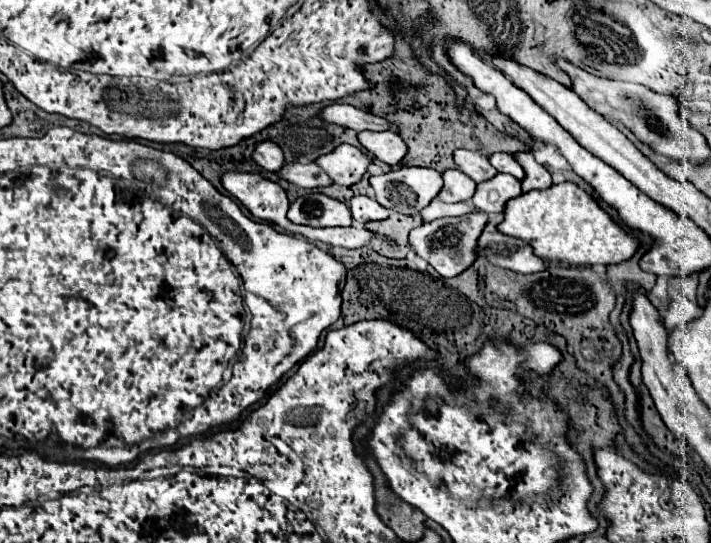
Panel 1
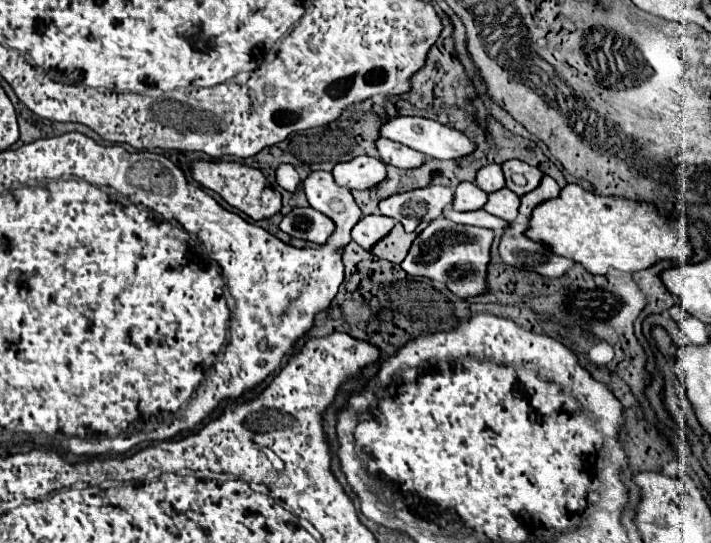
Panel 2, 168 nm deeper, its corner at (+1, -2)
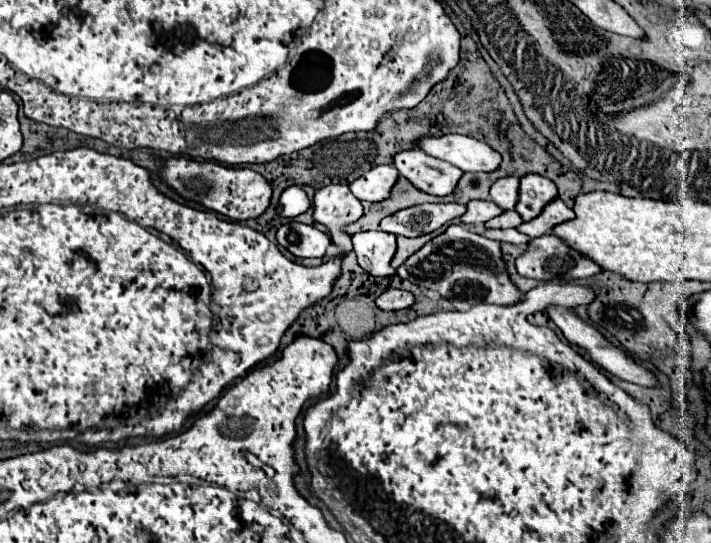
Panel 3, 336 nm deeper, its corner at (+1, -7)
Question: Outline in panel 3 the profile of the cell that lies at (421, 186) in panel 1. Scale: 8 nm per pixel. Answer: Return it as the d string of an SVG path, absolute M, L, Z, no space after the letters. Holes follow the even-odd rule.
M421 204L383 218L381 230L395 236L417 238L439 230L443 224L459 218L461 214L465 214L465 206L461 204Z

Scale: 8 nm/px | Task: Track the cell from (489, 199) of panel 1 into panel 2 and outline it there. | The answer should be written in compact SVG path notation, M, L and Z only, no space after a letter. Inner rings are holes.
M501 187L499 193L489 193L489 201L485 203L483 209L495 217L513 221L519 209L519 197L509 187Z

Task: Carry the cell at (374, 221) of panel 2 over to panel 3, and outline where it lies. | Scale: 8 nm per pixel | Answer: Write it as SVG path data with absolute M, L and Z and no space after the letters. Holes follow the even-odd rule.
M369 230L369 232L357 232L353 238L353 252L357 254L359 266L379 278L395 276L397 270L391 266L393 254L397 250L395 236L381 232L381 230Z

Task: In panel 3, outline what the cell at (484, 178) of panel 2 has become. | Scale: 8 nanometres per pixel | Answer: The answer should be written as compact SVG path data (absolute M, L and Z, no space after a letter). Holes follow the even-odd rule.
M501 178L491 186L491 200L501 206L503 210L515 210L517 204L517 194L519 194L519 178Z

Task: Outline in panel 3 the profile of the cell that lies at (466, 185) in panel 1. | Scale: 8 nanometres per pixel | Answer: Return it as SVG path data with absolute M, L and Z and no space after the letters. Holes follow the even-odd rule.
M471 200L467 204L467 212L461 216L463 224L475 226L475 224L485 224L489 218L495 218L503 214L503 208L499 208L495 202L489 200Z

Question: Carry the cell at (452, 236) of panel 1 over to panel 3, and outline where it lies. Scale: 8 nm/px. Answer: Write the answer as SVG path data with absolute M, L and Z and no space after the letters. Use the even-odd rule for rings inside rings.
M461 224L449 226L445 234L427 242L417 254L407 258L405 264L397 268L397 274L421 288L437 290L447 300L467 300L471 306L513 306L525 296L507 274L507 266L501 258L501 244L479 236Z

